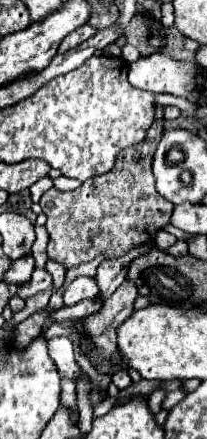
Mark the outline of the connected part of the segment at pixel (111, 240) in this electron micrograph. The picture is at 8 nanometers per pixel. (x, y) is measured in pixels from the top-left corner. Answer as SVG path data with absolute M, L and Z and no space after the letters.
M154 121L148 129L148 137L140 145L132 145L132 149L122 149L116 155L116 165L108 173L84 181L74 191L58 191L52 187L42 195L40 207L48 217L48 257L52 261L70 269L98 255L116 259L136 249L136 245L152 241L156 233L170 223L174 205L154 189L154 175L150 169L162 131L162 121Z

